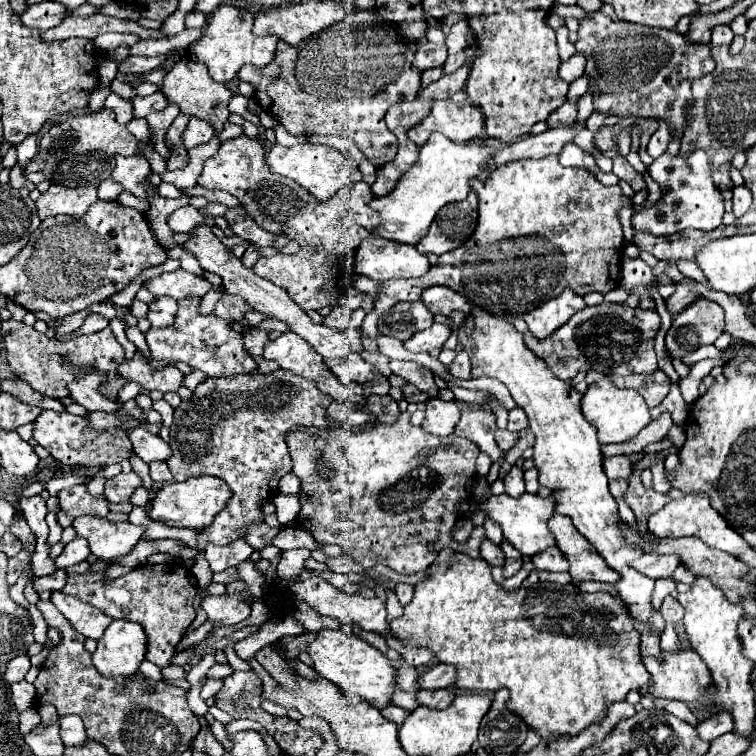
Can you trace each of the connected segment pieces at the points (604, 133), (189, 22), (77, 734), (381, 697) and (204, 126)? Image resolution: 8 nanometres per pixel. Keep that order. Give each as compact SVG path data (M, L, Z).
M601 128L601 134L597 134L597 136L595 136L595 138L597 138L597 146L599 146L599 148L607 150L607 148L613 148L613 146L617 144L617 140L613 140L611 132L613 132L613 128Z
M191 10L185 16L185 26L187 28L201 28L201 26L205 26L205 22L207 22L207 14L197 12L197 10Z
M75 714L61 716L59 724L61 724L61 740L65 746L79 746L87 740L83 720L79 716L75 716Z
M319 630L315 640L307 646L307 652L313 660L313 670L319 676L331 680L345 696L361 698L379 710L389 704L395 682L395 668L385 654L369 646L365 640L359 640L357 636L345 634L341 630Z
M191 118L185 132L183 132L183 144L185 144L185 148L195 148L201 144L207 144L213 138L213 134L215 132L207 122Z

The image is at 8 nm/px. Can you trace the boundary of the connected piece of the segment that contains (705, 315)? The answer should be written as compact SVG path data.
M697 298L675 316L667 332L667 350L673 358L687 356L703 344L713 344L723 332L723 308L707 298Z

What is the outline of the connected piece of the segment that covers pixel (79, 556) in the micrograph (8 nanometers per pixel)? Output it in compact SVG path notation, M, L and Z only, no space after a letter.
M75 538L73 542L69 542L69 544L65 546L65 550L57 556L55 562L57 562L59 568L67 568L67 566L73 566L73 564L79 564L79 562L87 560L89 554L91 554L91 552L89 552L87 540Z

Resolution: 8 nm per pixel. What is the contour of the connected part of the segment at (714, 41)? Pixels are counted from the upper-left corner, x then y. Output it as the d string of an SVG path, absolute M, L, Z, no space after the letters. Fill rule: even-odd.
M715 26L711 32L711 46L729 46L733 42L733 32L729 26Z

